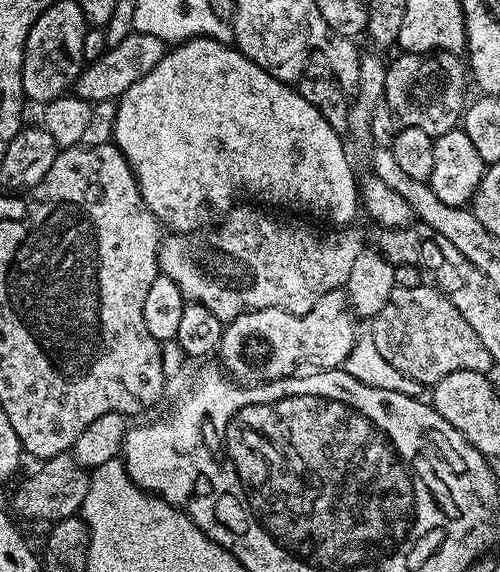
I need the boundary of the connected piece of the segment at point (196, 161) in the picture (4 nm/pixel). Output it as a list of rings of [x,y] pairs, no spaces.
[[[193,37],[193,38],[192,38],[192,39],[191,39],[191,40],[190,40],[190,41],[182,41],[182,42],[180,42],[180,43],[177,43],[177,44],[174,44],[174,45],[173,45],[173,46],[172,46],[172,48],[170,48],[170,49],[169,49],[169,50],[168,50],[168,51],[166,51],[166,53],[165,53],[165,54],[164,54],[164,55],[163,55],[163,59],[159,59],[159,63],[155,63],[155,67],[151,67],[151,71],[147,71],[147,75],[143,75],[143,79],[139,79],[139,80],[138,80],[138,81],[136,81],[136,82],[135,82],[135,83],[131,83],[131,87],[127,87],[127,91],[126,91],[126,92],[125,92],[125,93],[124,93],[124,95],[123,95],[123,96],[121,96],[121,97],[120,97],[120,98],[119,98],[119,100],[118,100],[118,101],[117,101],[117,114],[116,114],[116,115],[115,115],[115,131],[114,131],[114,132],[113,132],[113,139],[112,139],[112,144],[114,144],[114,145],[116,145],[116,146],[117,146],[117,149],[118,149],[118,150],[119,150],[119,151],[123,151],[123,155],[124,155],[124,156],[125,156],[125,158],[126,158],[126,159],[127,159],[127,163],[128,163],[128,164],[129,164],[129,165],[130,165],[130,166],[131,166],[131,168],[133,168],[133,173],[134,173],[134,175],[136,175],[136,177],[137,177],[137,186],[138,186],[138,187],[139,187],[139,191],[140,191],[140,192],[141,192],[141,194],[142,194],[142,195],[143,195],[143,199],[144,199],[144,200],[145,200],[145,202],[146,202],[146,203],[147,203],[147,207],[148,207],[148,208],[149,208],[149,209],[150,209],[150,210],[151,210],[151,212],[152,212],[152,213],[153,213],[153,214],[155,214],[155,216],[156,216],[156,217],[157,217],[157,220],[158,220],[158,221],[160,221],[160,222],[161,222],[161,224],[162,224],[162,226],[164,226],[164,228],[165,228],[165,229],[166,229],[166,230],[169,230],[169,231],[176,231],[176,232],[178,232],[178,233],[191,233],[191,232],[194,232],[194,231],[200,231],[200,230],[202,230],[202,229],[204,229],[204,228],[206,228],[206,227],[212,227],[212,226],[214,226],[214,225],[216,225],[216,224],[218,224],[218,222],[220,222],[220,221],[221,221],[221,220],[222,220],[222,219],[224,219],[224,217],[226,217],[226,215],[227,215],[227,214],[229,214],[229,212],[230,212],[230,211],[232,211],[232,209],[233,209],[233,208],[235,208],[235,206],[236,206],[236,205],[237,205],[237,204],[238,204],[238,202],[240,202],[240,201],[241,201],[241,200],[242,200],[242,199],[249,199],[249,198],[245,198],[245,197],[261,197],[261,196],[265,196],[265,197],[266,197],[266,199],[267,199],[267,200],[269,200],[269,201],[286,201],[286,203],[287,203],[287,204],[289,204],[289,205],[298,205],[298,207],[299,207],[299,208],[301,208],[301,209],[306,209],[306,211],[307,211],[307,212],[309,212],[309,213],[314,213],[314,215],[315,215],[315,216],[317,216],[317,217],[322,217],[322,219],[323,219],[323,220],[325,220],[325,221],[330,221],[330,223],[331,223],[331,224],[333,224],[333,225],[330,225],[330,226],[333,226],[333,227],[349,227],[349,226],[352,226],[352,225],[349,225],[349,224],[351,224],[351,223],[352,223],[352,221],[353,221],[353,216],[355,216],[355,215],[356,215],[356,213],[357,213],[357,211],[358,211],[358,213],[359,213],[359,177],[356,177],[356,175],[355,175],[355,174],[353,174],[353,169],[352,169],[352,167],[351,167],[351,166],[349,166],[349,157],[348,157],[348,155],[347,155],[347,154],[345,154],[345,145],[344,145],[344,143],[343,143],[343,142],[341,142],[341,141],[344,141],[344,140],[343,140],[343,137],[342,137],[342,134],[340,134],[340,133],[336,133],[336,131],[334,131],[334,130],[333,130],[333,128],[332,128],[332,127],[331,127],[331,123],[327,123],[327,119],[323,119],[323,115],[319,115],[319,111],[315,111],[315,107],[311,107],[311,103],[307,103],[307,99],[303,99],[303,95],[299,95],[299,94],[298,94],[298,93],[297,93],[297,90],[296,90],[296,88],[294,88],[294,86],[293,86],[293,85],[292,85],[292,84],[289,84],[289,83],[286,83],[286,82],[284,82],[284,81],[280,81],[280,80],[279,80],[279,79],[275,79],[275,78],[274,78],[274,77],[273,77],[273,76],[271,76],[271,74],[270,74],[270,73],[268,73],[268,72],[267,72],[267,71],[263,71],[263,67],[259,67],[259,66],[258,66],[258,65],[256,65],[256,64],[255,64],[255,62],[254,62],[254,61],[252,61],[252,60],[251,60],[251,59],[247,59],[247,58],[246,58],[246,57],[244,57],[244,55],[242,55],[242,54],[241,54],[241,51],[240,51],[240,49],[238,49],[238,48],[236,48],[236,47],[234,47],[234,46],[233,46],[233,45],[232,45],[232,44],[229,44],[229,43],[226,43],[226,42],[224,42],[224,41],[216,41],[216,40],[215,40],[215,39],[214,39],[214,37]]]

